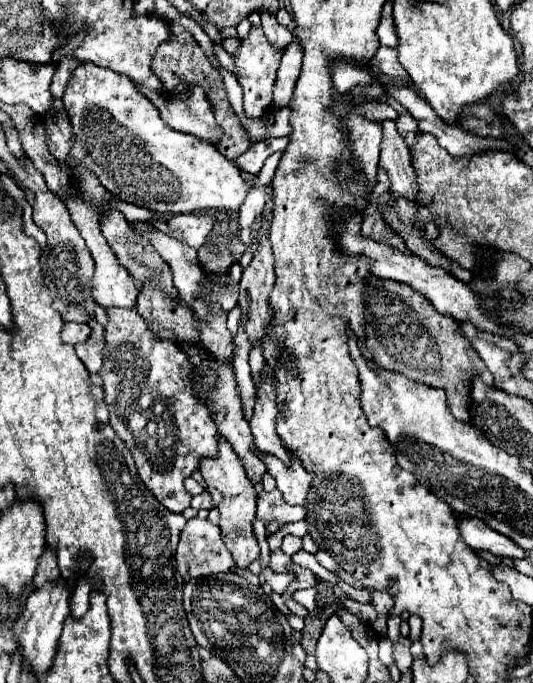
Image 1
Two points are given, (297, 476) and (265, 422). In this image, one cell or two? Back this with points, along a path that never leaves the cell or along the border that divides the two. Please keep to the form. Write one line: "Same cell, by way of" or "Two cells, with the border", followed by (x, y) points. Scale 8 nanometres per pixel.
Two cells, with the border (260, 453), (272, 454), (273, 456), (279, 458), (279, 460), (282, 460), (288, 466), (291, 465), (293, 456)

